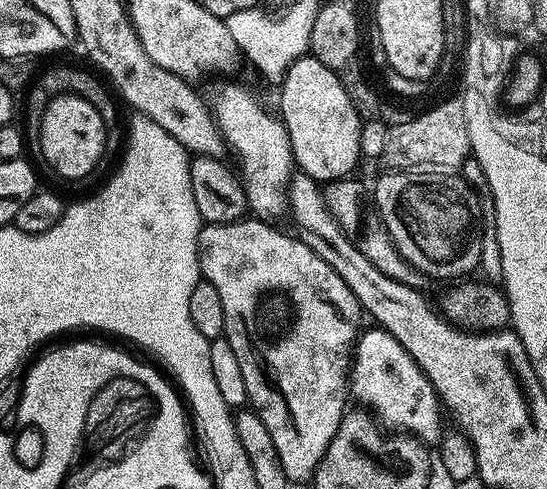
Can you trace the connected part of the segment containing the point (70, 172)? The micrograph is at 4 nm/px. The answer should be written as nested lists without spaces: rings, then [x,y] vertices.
[[[74,94],[52,98],[41,117],[39,151],[45,162],[61,178],[85,178],[97,166],[105,150],[107,123],[87,100]]]

